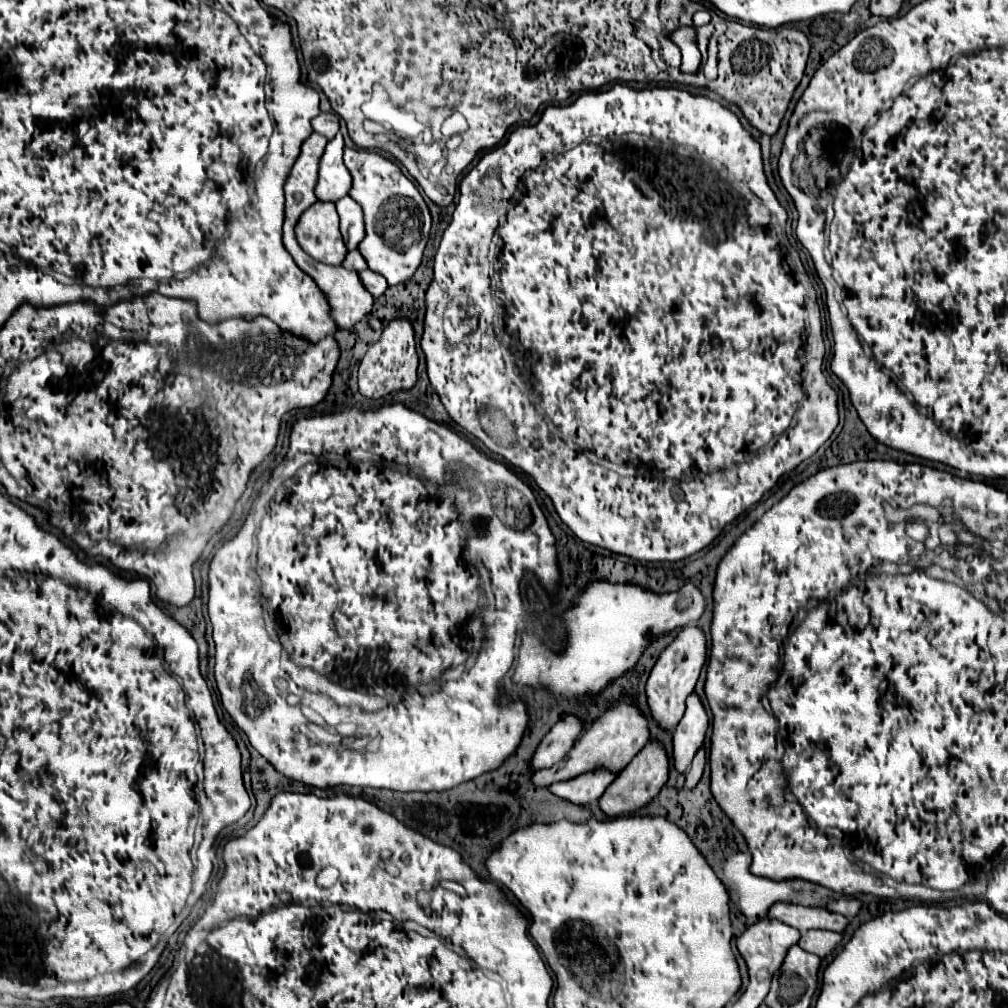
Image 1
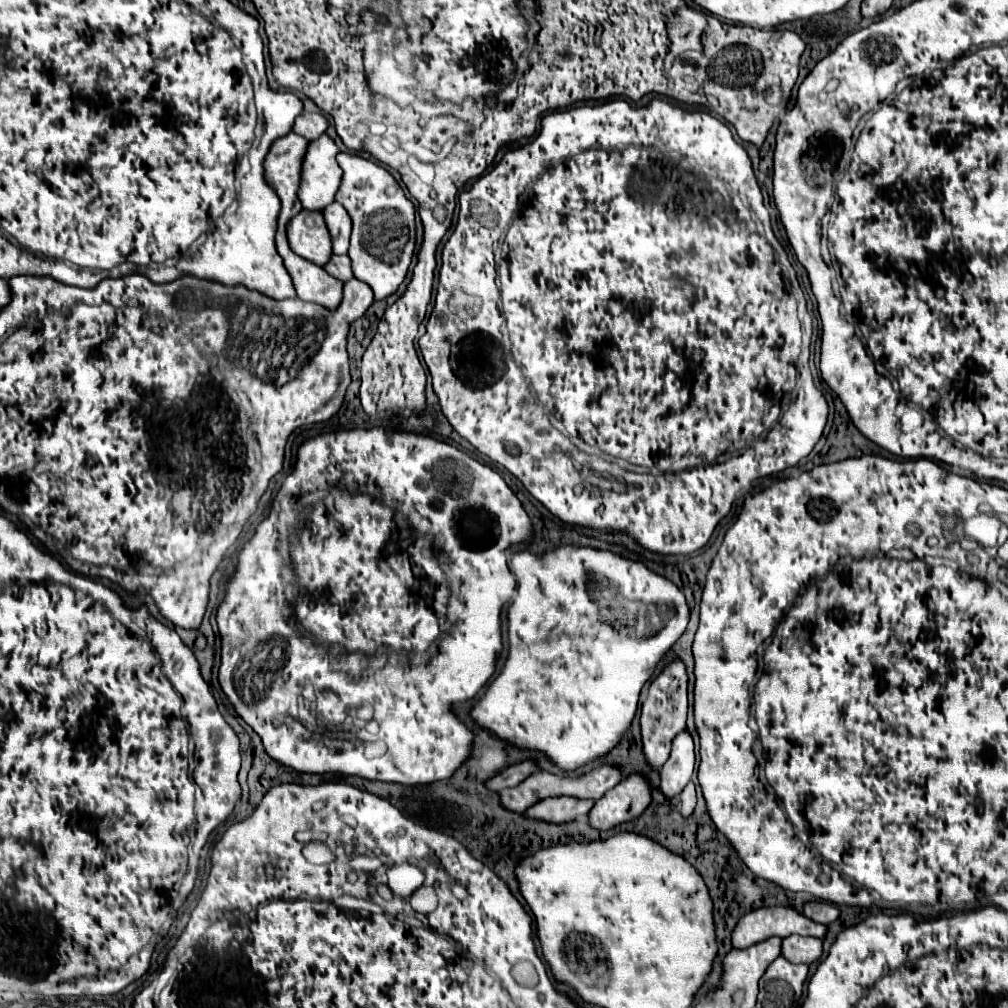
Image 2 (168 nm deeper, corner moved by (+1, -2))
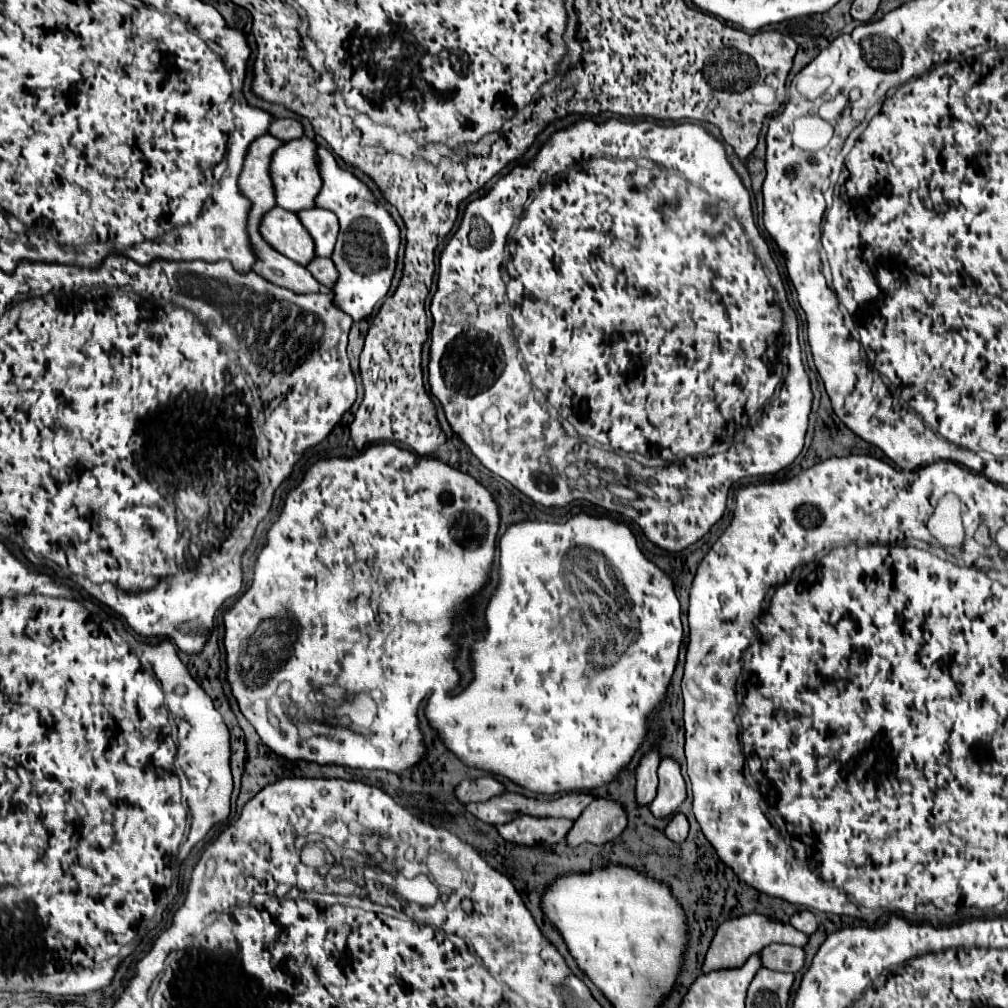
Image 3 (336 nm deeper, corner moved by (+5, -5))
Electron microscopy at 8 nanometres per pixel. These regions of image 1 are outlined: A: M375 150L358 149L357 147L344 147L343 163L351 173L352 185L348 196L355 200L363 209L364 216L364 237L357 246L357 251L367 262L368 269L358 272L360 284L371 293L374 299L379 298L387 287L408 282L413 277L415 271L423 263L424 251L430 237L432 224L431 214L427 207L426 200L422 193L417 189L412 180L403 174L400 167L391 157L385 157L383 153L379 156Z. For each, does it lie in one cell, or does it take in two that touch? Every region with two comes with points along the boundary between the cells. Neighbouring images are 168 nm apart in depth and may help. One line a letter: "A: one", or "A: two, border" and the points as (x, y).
A: two, border (368, 269), (378, 273), (388, 286)

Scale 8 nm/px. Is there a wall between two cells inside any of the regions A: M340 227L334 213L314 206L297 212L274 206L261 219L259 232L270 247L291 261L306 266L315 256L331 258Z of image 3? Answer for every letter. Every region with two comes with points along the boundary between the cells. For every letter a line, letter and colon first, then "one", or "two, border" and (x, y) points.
A: two, border (296, 212), (295, 215), (313, 241), (313, 252), (315, 255)

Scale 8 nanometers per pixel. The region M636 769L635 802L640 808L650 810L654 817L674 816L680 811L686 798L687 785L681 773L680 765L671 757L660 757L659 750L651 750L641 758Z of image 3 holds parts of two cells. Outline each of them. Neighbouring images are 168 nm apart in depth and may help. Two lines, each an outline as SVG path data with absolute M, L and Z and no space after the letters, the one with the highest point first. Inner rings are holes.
M651 750L641 758L636 769L635 802L640 808L650 806L657 795L657 769L661 761L659 750Z
M671 757L661 758L657 769L659 779L657 795L646 809L654 817L674 816L680 811L686 798L687 785L681 773L680 765Z

